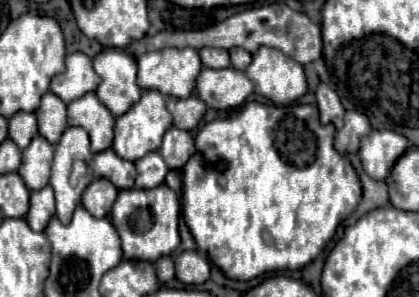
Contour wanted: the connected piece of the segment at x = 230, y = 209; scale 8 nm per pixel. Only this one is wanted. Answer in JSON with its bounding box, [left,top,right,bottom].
[182,101,362,281]

